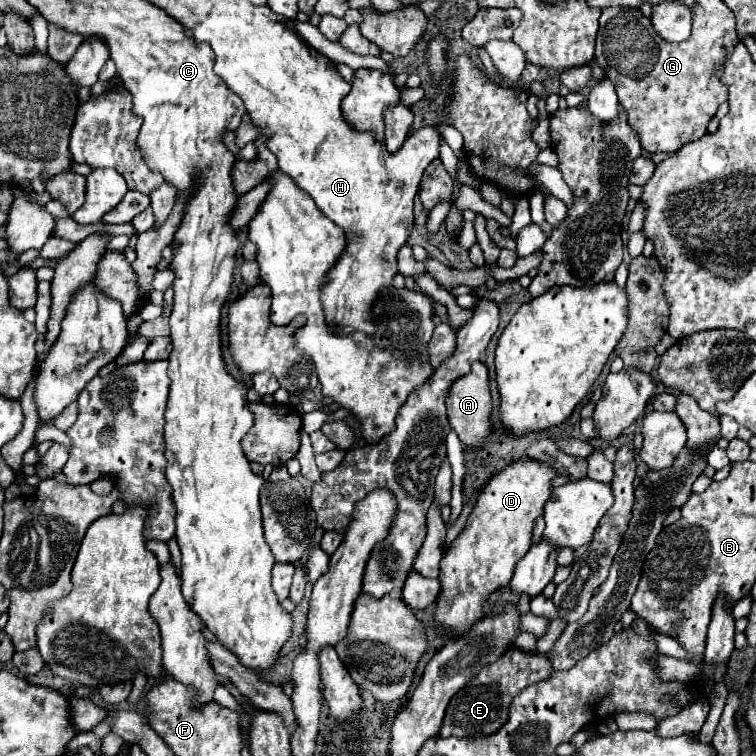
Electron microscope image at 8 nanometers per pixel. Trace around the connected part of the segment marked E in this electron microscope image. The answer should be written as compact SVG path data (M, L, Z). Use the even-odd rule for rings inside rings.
M518 647L506 649L506 653L502 653L494 663L488 663L482 669L478 669L476 677L450 699L440 735L476 739L476 737L496 733L508 721L508 707L510 707L512 699L522 689L536 683L540 679L540 675L542 675L542 681L546 681L552 673L554 673L554 669L546 655L526 653L526 651L520 651Z

